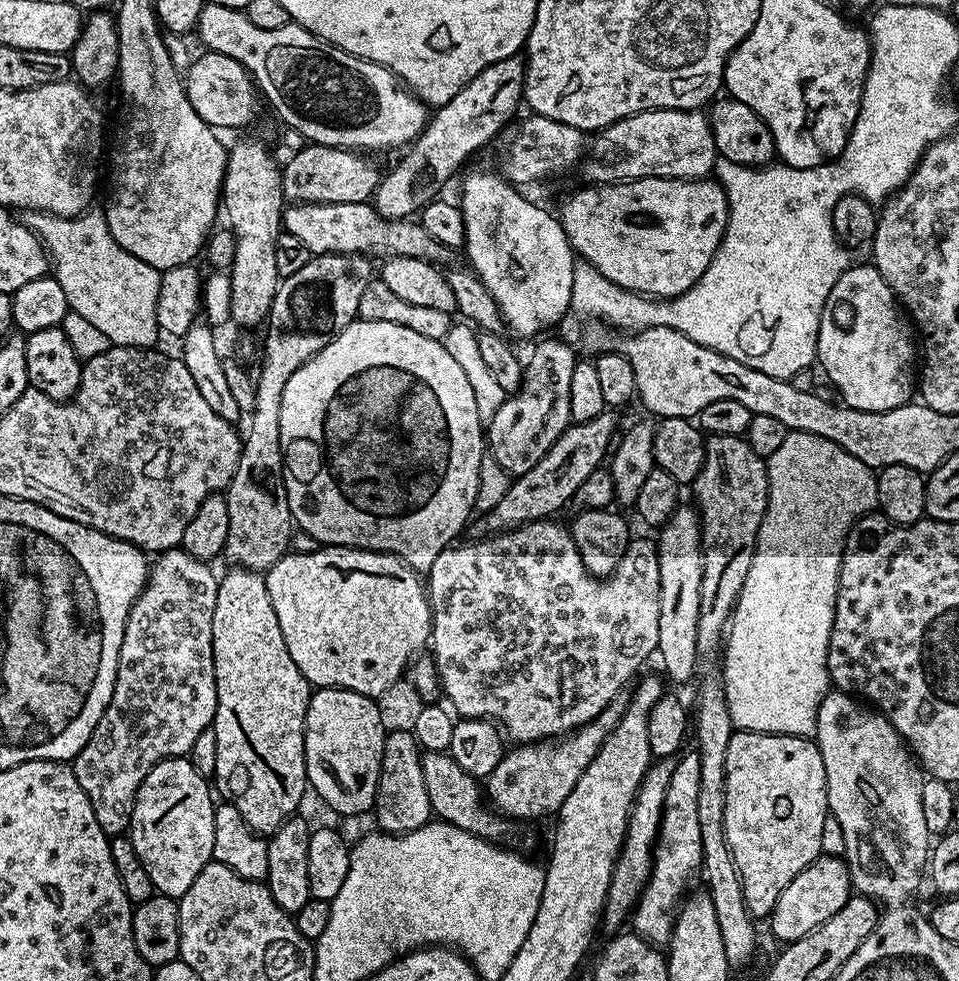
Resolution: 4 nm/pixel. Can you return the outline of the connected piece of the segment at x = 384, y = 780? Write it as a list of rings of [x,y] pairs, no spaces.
[[[412,734],[401,740],[391,741],[390,746],[382,750],[380,777],[376,787],[376,803],[374,813],[379,831],[385,834],[403,834],[418,830],[429,823],[433,815],[430,806],[430,794],[426,794],[426,778],[422,774],[422,752],[418,741]]]

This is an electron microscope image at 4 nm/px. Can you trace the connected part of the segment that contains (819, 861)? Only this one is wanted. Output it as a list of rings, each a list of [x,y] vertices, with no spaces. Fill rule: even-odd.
[[[827,854],[817,856],[789,884],[785,884],[771,909],[772,932],[778,939],[791,942],[802,938],[810,934],[819,924],[826,922],[826,918],[838,914],[842,906],[846,906],[848,897],[853,895],[854,889],[852,878],[848,875],[847,863],[837,856]]]

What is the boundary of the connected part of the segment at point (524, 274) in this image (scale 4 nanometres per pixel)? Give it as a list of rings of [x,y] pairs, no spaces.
[[[499,171],[472,172],[464,180],[458,203],[464,216],[464,246],[468,252],[471,271],[484,283],[484,289],[492,295],[501,313],[516,327],[520,336],[539,337],[543,328],[560,320],[571,309],[571,286],[574,270],[578,263],[566,238],[566,230],[559,219],[544,208],[539,208],[532,200],[523,196],[523,191],[509,184]]]

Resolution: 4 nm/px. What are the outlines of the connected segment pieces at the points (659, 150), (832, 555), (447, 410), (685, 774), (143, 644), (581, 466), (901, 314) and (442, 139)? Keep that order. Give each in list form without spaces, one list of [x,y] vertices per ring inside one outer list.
[[[651,108],[614,122],[609,128],[601,128],[591,137],[590,147],[582,161],[584,176],[589,185],[625,184],[628,180],[641,180],[657,176],[671,180],[703,180],[713,175],[718,153],[714,146],[714,134],[710,130],[707,115],[700,110],[682,108]]]
[[[789,432],[786,442],[782,442],[782,446],[778,446],[778,450],[774,450],[774,454],[767,457],[766,463],[768,465],[768,505],[756,535],[756,552],[750,562],[750,574],[746,574],[746,582],[742,586],[740,597],[736,603],[736,611],[732,613],[730,627],[726,632],[726,647],[722,652],[722,665],[724,664],[722,683],[733,729],[746,732],[770,732],[773,736],[803,736],[808,738],[815,733],[818,710],[830,688],[827,654],[832,620],[835,618],[844,543],[853,524],[860,517],[869,515],[877,507],[877,473],[873,469],[867,468],[862,462],[858,462],[858,458],[854,458],[854,454],[846,454],[846,450],[842,450],[834,442],[805,432]]]
[[[355,319],[342,334],[338,334],[326,347],[314,358],[310,358],[286,382],[286,390],[282,394],[282,422],[280,423],[280,445],[284,451],[284,485],[286,494],[290,502],[290,510],[295,527],[301,532],[310,534],[324,546],[339,546],[341,548],[365,548],[367,552],[390,552],[394,556],[400,557],[404,563],[409,564],[418,574],[427,574],[430,566],[434,566],[434,558],[442,554],[444,548],[453,543],[452,540],[464,528],[464,523],[468,520],[468,515],[476,508],[476,495],[480,489],[480,463],[486,458],[486,432],[482,427],[482,421],[478,414],[478,402],[474,402],[474,390],[470,390],[470,381],[466,379],[466,373],[462,371],[462,366],[458,366],[456,357],[444,349],[441,341],[434,338],[425,338],[422,334],[417,334],[415,330],[406,330],[406,326],[394,326],[394,322],[370,322],[369,320]]]
[[[685,751],[677,759],[669,789],[666,791],[664,814],[661,818],[659,835],[656,838],[654,855],[651,858],[648,880],[630,916],[630,922],[632,920],[633,926],[636,927],[633,928],[635,935],[653,946],[667,945],[672,935],[674,909],[685,895],[684,887],[691,882],[695,872],[697,875],[701,867],[702,842],[698,826],[700,754],[699,751],[691,751],[688,753]]]
[[[169,550],[155,557],[148,573],[148,580],[140,596],[132,603],[128,617],[124,623],[124,641],[120,647],[120,657],[116,667],[116,681],[110,702],[98,722],[98,726],[90,734],[88,740],[83,741],[80,753],[71,761],[72,773],[78,778],[78,786],[86,794],[90,806],[94,810],[94,818],[99,822],[105,836],[111,838],[119,836],[129,827],[130,809],[132,801],[136,798],[136,791],[146,778],[146,774],[158,762],[173,758],[184,758],[191,753],[194,742],[198,742],[198,734],[209,731],[212,727],[212,719],[216,717],[216,679],[214,678],[214,662],[212,661],[212,623],[214,622],[214,602],[218,602],[217,573],[212,573],[207,563],[191,556],[183,550]]]
[[[611,411],[598,414],[598,418],[590,418],[590,422],[575,422],[568,425],[567,430],[546,450],[546,454],[526,474],[515,477],[509,483],[508,493],[486,513],[483,513],[484,532],[495,534],[510,528],[518,528],[521,524],[530,524],[533,520],[542,520],[551,517],[552,512],[559,510],[563,504],[567,505],[572,496],[594,474],[596,468],[605,463],[607,457],[606,446],[609,445],[610,436],[618,432],[616,420]]]
[[[853,263],[834,282],[820,315],[816,360],[849,408],[885,412],[913,399],[918,384],[918,336],[886,278],[871,263]]]
[[[517,54],[510,58],[502,58],[502,62],[494,62],[490,66],[486,66],[486,70],[482,70],[473,80],[466,82],[466,86],[462,86],[462,90],[458,90],[458,94],[454,94],[454,98],[450,98],[450,102],[439,105],[431,113],[428,123],[424,125],[423,132],[407,145],[405,152],[408,153],[397,162],[394,168],[383,173],[381,182],[376,188],[374,207],[385,220],[403,220],[419,213],[425,204],[437,199],[443,193],[440,191],[447,186],[448,179],[479,148],[486,147],[508,123],[510,123],[509,125],[513,123],[512,115],[515,114],[516,107],[521,107],[524,99],[525,67],[526,60],[523,55]]]

